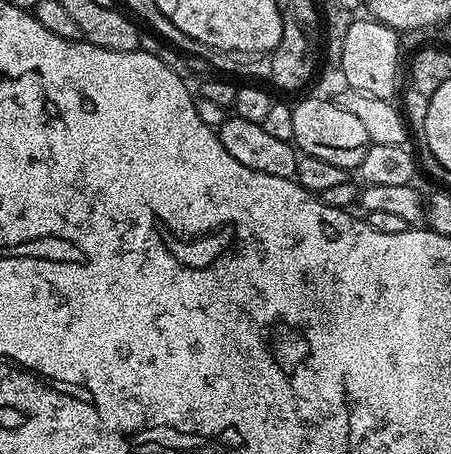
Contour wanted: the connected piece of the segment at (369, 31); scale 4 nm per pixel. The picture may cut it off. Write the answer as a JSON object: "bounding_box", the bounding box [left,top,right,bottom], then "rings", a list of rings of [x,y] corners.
{"bounding_box":[341,16,404,99],"rings":[[[363,16],[351,21],[344,35],[344,60],[342,61],[341,81],[352,90],[369,92],[372,96],[393,99],[399,93],[398,81],[404,78],[403,47],[400,45],[399,31],[385,26],[375,18]]]}

